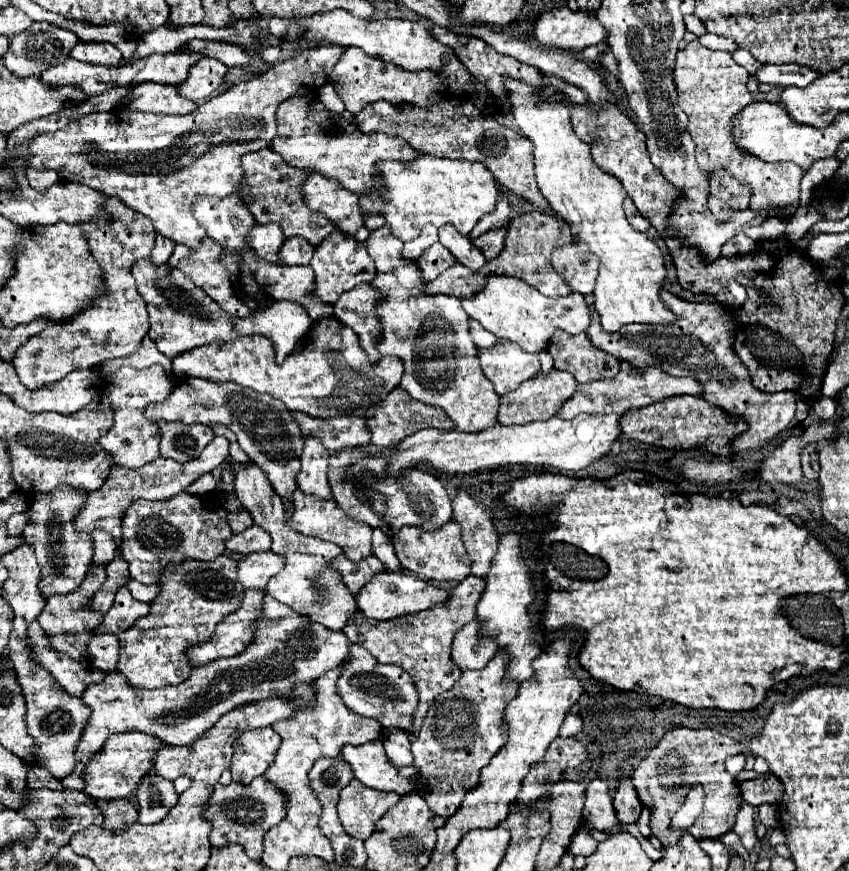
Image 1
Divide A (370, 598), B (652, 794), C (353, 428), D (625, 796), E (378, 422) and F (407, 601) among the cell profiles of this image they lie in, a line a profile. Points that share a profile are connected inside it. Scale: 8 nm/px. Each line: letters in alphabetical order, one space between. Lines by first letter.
A F
B
C
D
E

